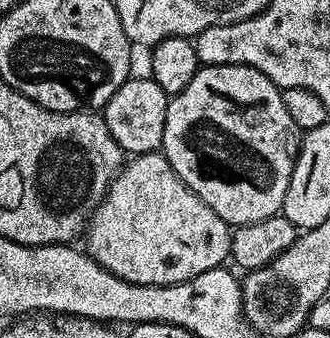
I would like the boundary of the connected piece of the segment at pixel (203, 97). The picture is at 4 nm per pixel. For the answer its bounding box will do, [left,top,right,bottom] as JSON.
[160,65,299,229]

